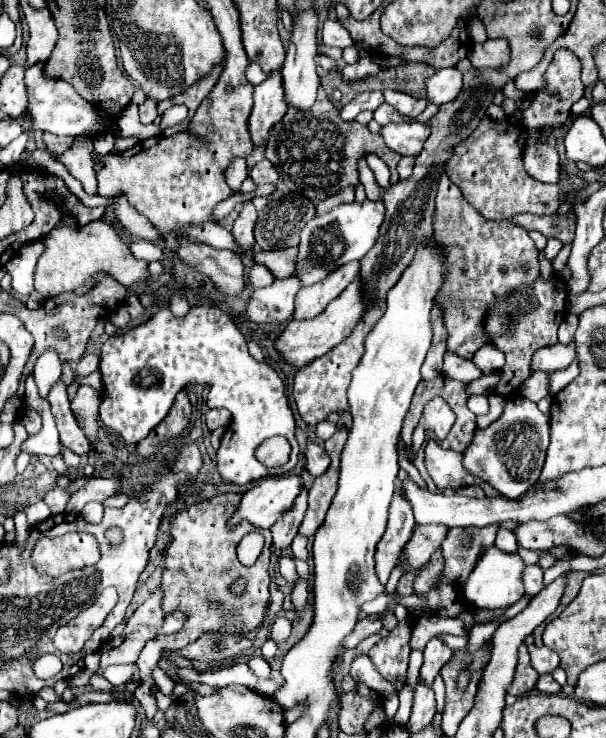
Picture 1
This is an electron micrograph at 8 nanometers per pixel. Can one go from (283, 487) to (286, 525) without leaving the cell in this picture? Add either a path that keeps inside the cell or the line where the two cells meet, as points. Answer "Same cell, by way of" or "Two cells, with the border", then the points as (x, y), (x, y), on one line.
Two cells, with the border (270, 529), (281, 516), (284, 516), (284, 513), (288, 512), (288, 509), (292, 508), (302, 485), (304, 485)

